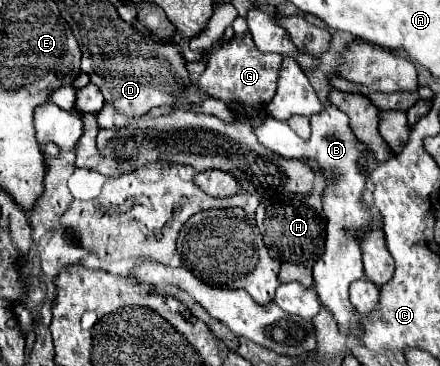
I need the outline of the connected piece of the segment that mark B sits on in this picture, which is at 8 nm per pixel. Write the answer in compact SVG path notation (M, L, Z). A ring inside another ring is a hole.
M327 105L319 115L313 117L313 133L309 141L301 141L287 123L281 123L273 117L267 117L257 129L257 139L261 145L271 149L273 153L285 157L285 159L307 159L313 158L317 161L321 173L327 177L327 187L323 193L323 207L327 215L327 241L325 241L325 253L313 267L313 277L317 285L317 295L321 303L333 313L337 319L341 331L351 333L355 337L361 335L361 329L357 327L359 319L353 315L353 305L349 303L349 285L363 275L363 261L361 261L361 249L355 239L357 229L365 229L373 217L371 209L365 205L363 191L369 177L359 173L357 159L361 157L361 149L357 147L357 139L349 127L349 119L343 111L339 111L333 105ZM329 175L335 175L337 179L331 181Z

